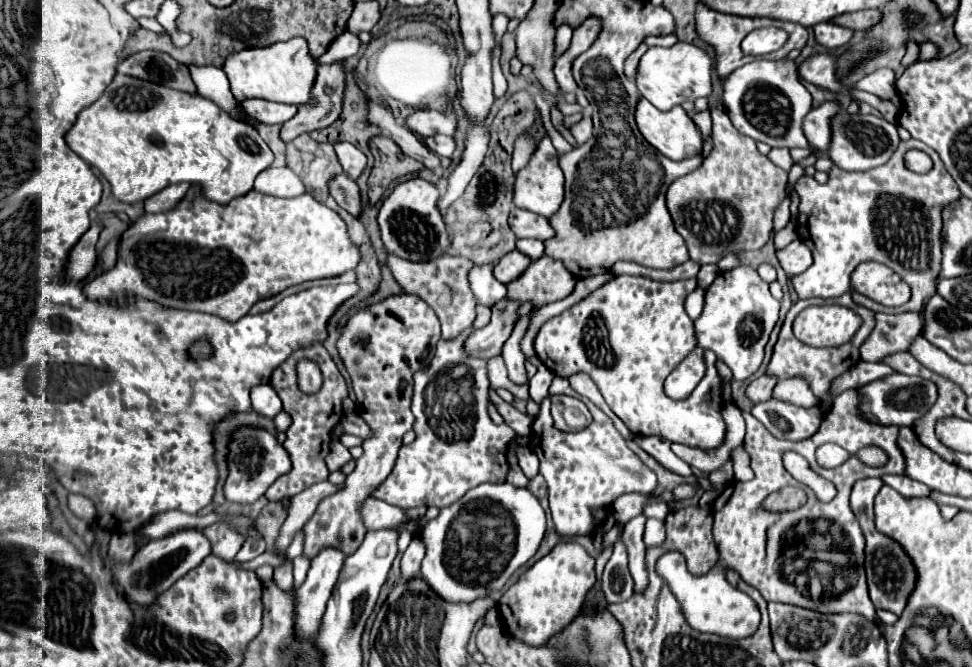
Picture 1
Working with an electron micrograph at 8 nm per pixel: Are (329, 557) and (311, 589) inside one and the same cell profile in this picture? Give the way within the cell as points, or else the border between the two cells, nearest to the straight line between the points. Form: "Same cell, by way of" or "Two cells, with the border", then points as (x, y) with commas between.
Same cell, by way of (317, 573)

